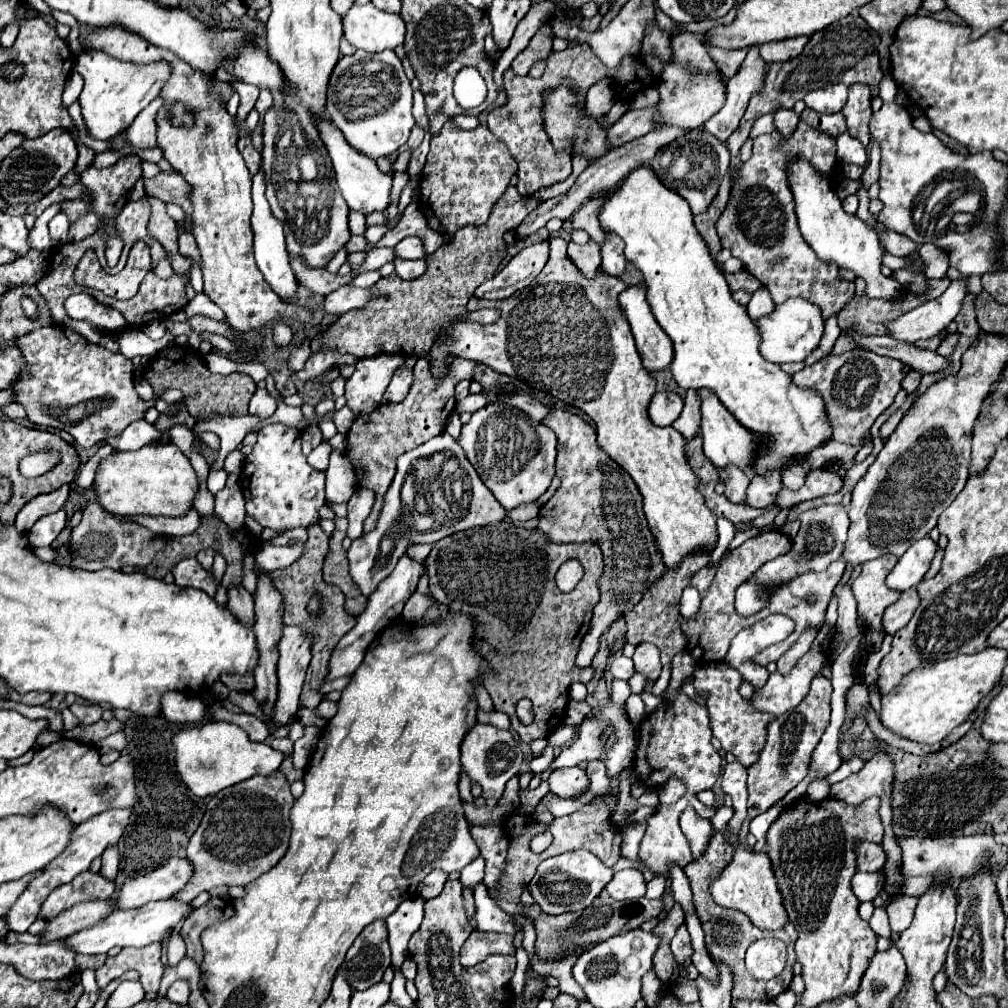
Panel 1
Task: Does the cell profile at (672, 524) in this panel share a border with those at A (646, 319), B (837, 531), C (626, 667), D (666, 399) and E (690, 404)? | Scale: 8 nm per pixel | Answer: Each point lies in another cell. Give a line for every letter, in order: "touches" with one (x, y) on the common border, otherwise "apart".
A: touches (631, 332)
B: apart
C: apart
D: touches (650, 418)
E: touches (679, 432)

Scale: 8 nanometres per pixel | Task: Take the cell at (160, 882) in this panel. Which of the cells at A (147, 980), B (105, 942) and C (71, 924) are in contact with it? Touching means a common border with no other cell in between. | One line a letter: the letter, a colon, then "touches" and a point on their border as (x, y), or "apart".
A: apart
B: touches (148, 902)
C: touches (115, 902)

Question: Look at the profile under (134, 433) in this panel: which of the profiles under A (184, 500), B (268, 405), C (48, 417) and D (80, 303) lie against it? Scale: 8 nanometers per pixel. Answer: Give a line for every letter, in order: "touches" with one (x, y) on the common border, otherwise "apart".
A: touches (133, 449)
B: apart
C: touches (110, 433)
D: apart

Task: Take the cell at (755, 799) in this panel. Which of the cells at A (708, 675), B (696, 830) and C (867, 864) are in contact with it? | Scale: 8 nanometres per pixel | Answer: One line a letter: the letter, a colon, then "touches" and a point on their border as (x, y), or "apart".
A: touches (764, 742)
B: apart
C: apart

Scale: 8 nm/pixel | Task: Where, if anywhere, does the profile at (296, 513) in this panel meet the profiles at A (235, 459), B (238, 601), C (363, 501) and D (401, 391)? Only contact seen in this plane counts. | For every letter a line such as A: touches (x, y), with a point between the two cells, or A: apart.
A: touches (242, 466)
B: apart
C: apart
D: apart

